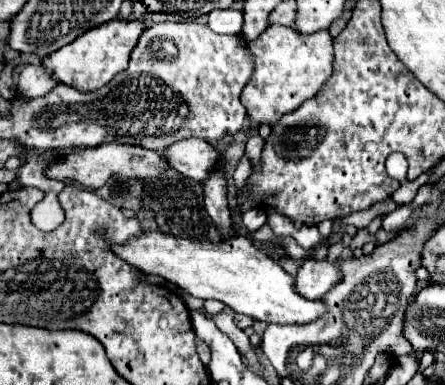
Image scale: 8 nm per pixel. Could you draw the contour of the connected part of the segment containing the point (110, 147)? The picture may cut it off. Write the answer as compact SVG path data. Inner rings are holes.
M105 142L95 148L77 148L69 152L69 156L63 156L55 160L51 166L47 166L45 174L51 180L63 180L63 182L73 180L83 184L89 190L97 190L105 186L105 182L115 174L127 176L127 178L155 178L155 176L163 176L165 170L167 170L167 162L165 158L161 158L159 152L145 150L141 146L121 144L121 142Z

